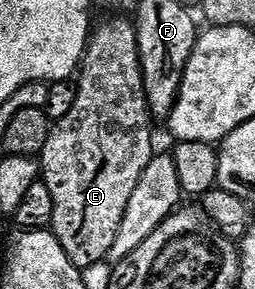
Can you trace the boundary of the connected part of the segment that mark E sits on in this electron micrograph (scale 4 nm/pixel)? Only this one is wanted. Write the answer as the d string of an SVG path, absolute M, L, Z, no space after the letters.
M128 18L116 19L120 20L104 20L91 29L82 57L80 81L74 84L74 104L64 118L51 125L46 146L38 157L43 182L50 186L50 195L54 198L50 231L58 238L62 250L66 250L70 262L81 270L108 260L108 248L114 246L114 234L118 233L130 194L154 155L154 118L148 110L140 51L136 45L136 25Z

